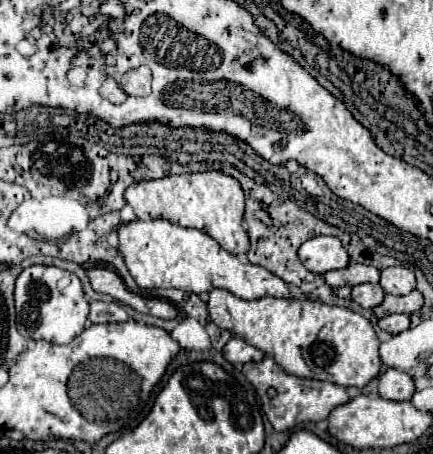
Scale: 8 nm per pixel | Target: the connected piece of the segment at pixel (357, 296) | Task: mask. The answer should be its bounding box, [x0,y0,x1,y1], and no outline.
[351,284,385,308]

